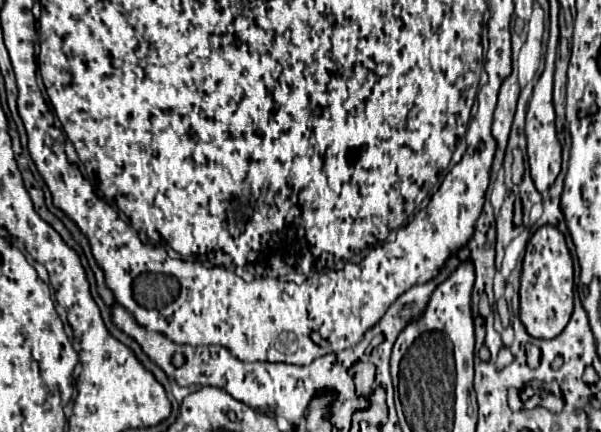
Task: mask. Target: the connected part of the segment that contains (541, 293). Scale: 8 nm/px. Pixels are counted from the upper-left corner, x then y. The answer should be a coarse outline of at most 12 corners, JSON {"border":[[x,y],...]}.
{"border":[[557,227],[533,233],[519,315],[553,339],[573,313],[573,261]]}

